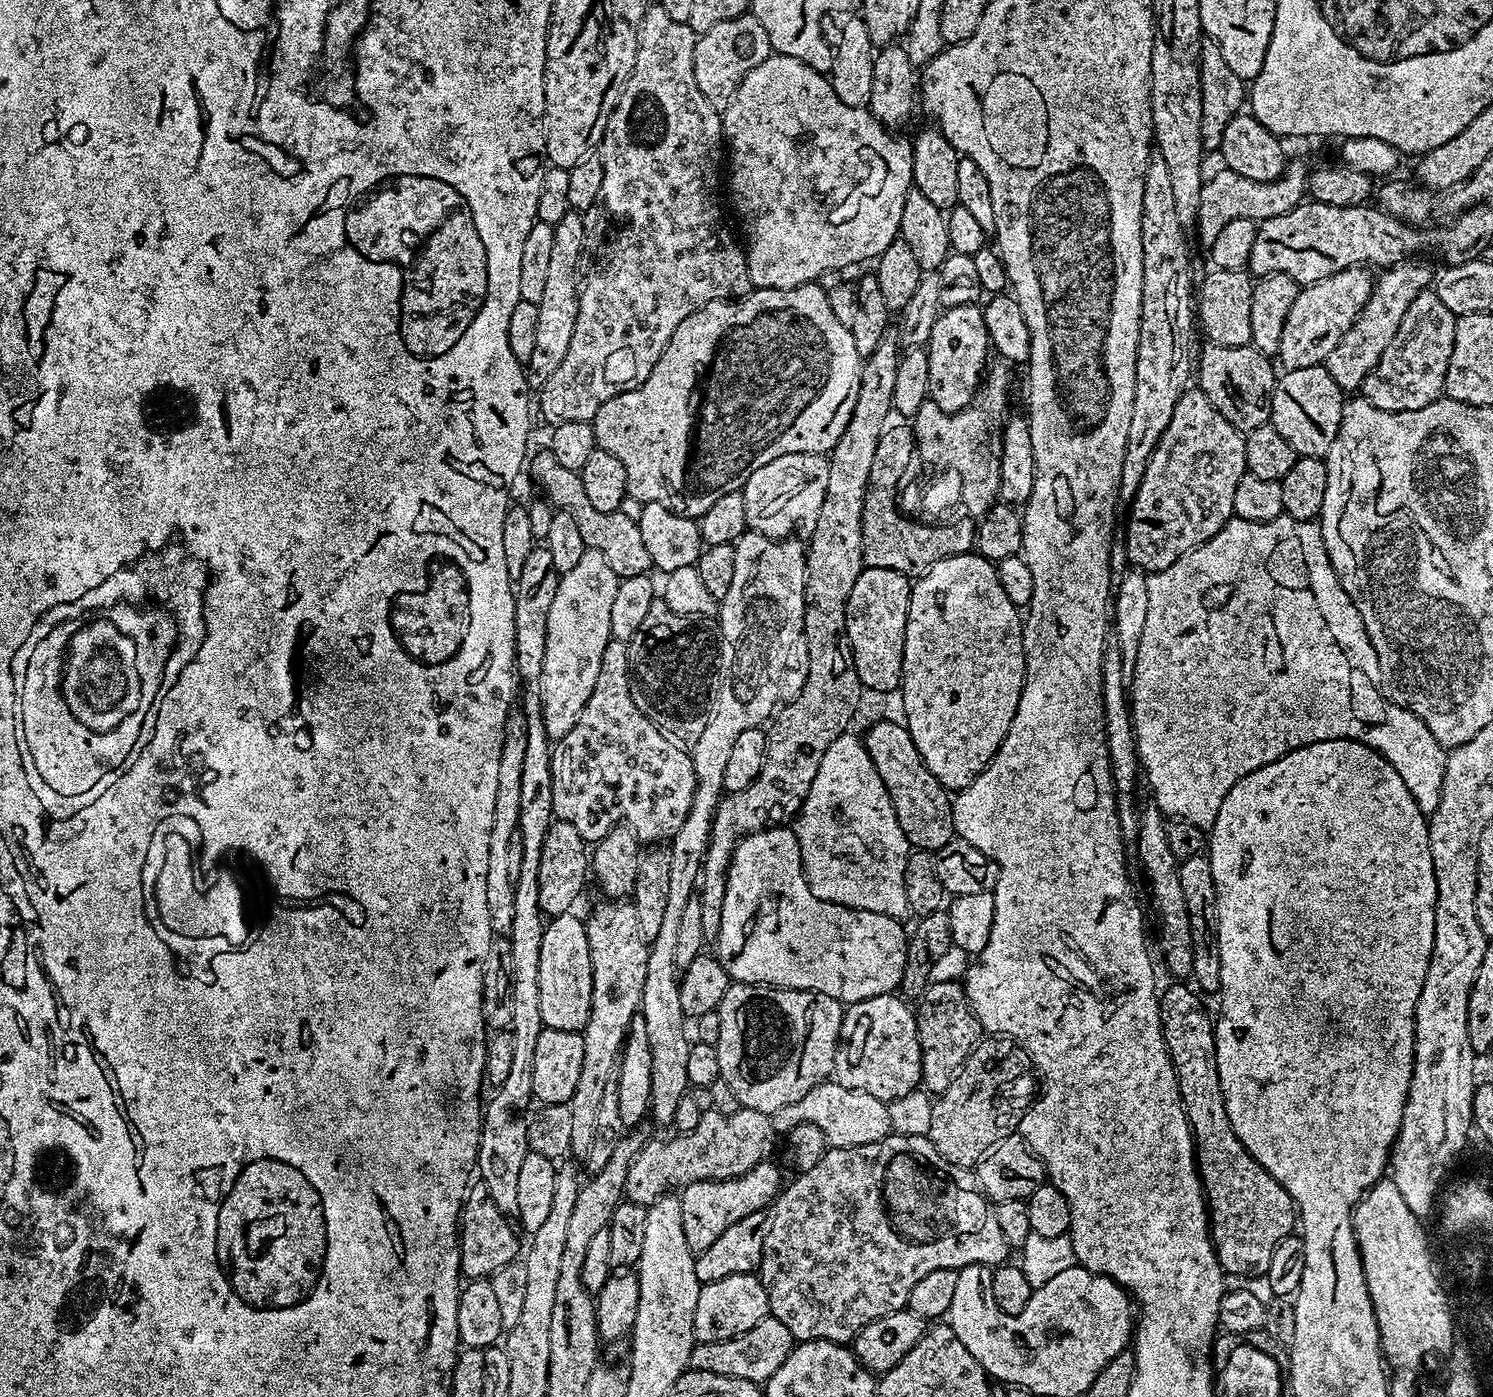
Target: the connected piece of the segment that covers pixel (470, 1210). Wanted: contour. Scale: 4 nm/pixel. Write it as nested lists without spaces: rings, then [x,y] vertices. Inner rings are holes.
[[[473,1183],[465,1195],[464,1207],[460,1209],[458,1221],[460,1270],[468,1280],[491,1278],[502,1266],[513,1263],[521,1255],[522,1240],[520,1244],[519,1238],[516,1237],[517,1229],[512,1229],[508,1224],[511,1224],[509,1217],[503,1216],[498,1206],[494,1206],[490,1190],[486,1190],[484,1184]]]

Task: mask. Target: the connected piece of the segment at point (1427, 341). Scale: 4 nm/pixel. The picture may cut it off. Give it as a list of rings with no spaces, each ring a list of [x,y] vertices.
[[[1434,290],[1419,292],[1406,306],[1406,314],[1402,314],[1402,323],[1394,338],[1390,338],[1390,346],[1382,350],[1382,358],[1378,358],[1378,366],[1366,374],[1358,392],[1363,399],[1369,400],[1378,410],[1391,412],[1409,412],[1422,410],[1422,406],[1430,406],[1435,400],[1444,396],[1446,370],[1450,366],[1450,354],[1454,350],[1454,330],[1456,315],[1438,298]]]

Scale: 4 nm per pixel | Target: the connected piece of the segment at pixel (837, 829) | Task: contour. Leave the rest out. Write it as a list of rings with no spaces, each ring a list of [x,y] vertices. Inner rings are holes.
[[[845,730],[826,746],[826,754],[822,754],[822,762],[818,762],[818,774],[814,774],[804,805],[794,817],[794,831],[804,877],[819,900],[897,918],[909,915],[904,875],[910,845],[906,834],[902,834],[902,826],[898,826],[890,794],[859,735],[851,736],[851,731]]]

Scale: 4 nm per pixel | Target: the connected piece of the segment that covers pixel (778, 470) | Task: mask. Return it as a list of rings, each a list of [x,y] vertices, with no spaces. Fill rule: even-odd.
[[[815,452],[806,454],[782,454],[766,466],[758,466],[744,483],[743,494],[746,502],[746,522],[754,532],[773,538],[788,538],[792,528],[799,524],[811,526],[818,518],[818,510],[826,496],[826,474],[828,462],[823,455]]]

